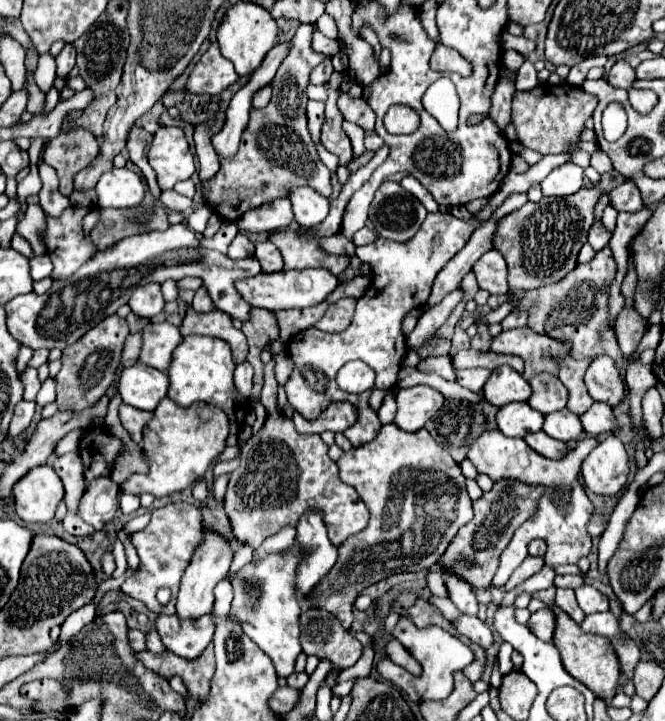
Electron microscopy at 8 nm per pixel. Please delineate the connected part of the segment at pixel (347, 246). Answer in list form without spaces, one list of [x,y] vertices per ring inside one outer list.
[[[338,233],[338,235],[334,235],[334,237],[322,239],[322,247],[324,247],[328,253],[348,255],[348,257],[354,255],[354,243],[348,241],[346,237],[342,237],[342,233]]]

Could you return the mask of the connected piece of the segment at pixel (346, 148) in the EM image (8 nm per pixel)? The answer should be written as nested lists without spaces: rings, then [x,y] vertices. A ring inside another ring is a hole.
[[[328,87],[326,119],[324,119],[324,125],[322,125],[320,141],[326,147],[326,151],[338,155],[340,165],[346,165],[352,159],[352,145],[350,145],[348,135],[342,131],[342,113],[336,105],[336,97],[340,97],[340,91]]]

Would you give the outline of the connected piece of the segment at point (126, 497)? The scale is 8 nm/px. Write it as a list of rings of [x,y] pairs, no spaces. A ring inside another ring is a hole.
[[[121,494],[119,503],[124,514],[130,514],[140,507],[139,496],[132,494]]]

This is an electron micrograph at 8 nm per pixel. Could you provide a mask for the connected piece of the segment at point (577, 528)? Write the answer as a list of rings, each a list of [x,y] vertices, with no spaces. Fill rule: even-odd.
[[[498,429],[496,431],[486,431],[482,433],[474,445],[468,451],[468,459],[474,463],[474,467],[478,469],[478,473],[488,475],[494,481],[502,481],[502,479],[516,479],[524,485],[542,485],[544,493],[538,499],[538,509],[536,513],[524,521],[510,545],[506,547],[506,551],[500,557],[500,567],[492,579],[492,583],[496,587],[502,587],[508,577],[512,575],[512,571],[524,561],[524,557],[528,555],[528,543],[532,539],[544,537],[548,551],[546,551],[546,565],[562,565],[562,563],[578,563],[578,559],[586,557],[592,549],[592,537],[586,531],[586,525],[592,517],[592,513],[596,513],[592,501],[588,499],[578,473],[580,473],[580,465],[584,461],[584,457],[596,447],[596,439],[580,439],[576,449],[572,449],[572,453],[568,453],[564,459],[560,461],[552,461],[546,457],[540,457],[536,451],[532,451],[524,439],[510,439],[506,435],[502,435]]]

